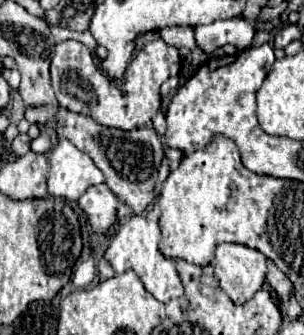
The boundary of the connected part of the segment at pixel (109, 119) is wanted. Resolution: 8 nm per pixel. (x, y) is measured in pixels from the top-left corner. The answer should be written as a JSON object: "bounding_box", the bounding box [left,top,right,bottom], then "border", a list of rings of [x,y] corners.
{"bounding_box":[50,39,181,129],"border":[[[162,39],[146,43],[130,61],[124,81],[116,85],[110,77],[102,73],[92,51],[78,41],[62,41],[56,45],[50,65],[52,89],[56,99],[68,111],[96,119],[104,127],[116,129],[140,129],[150,123],[154,113],[160,109],[160,85],[168,77],[177,76],[181,67],[181,57],[176,47],[166,45]]]}

